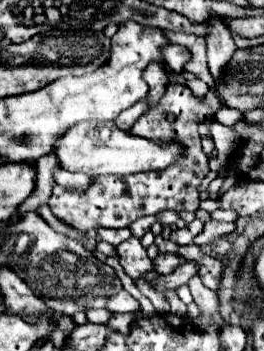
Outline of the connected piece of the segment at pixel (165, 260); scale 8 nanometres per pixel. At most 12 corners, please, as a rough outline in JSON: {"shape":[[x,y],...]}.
{"shape":[[159,253],[153,263],[159,275],[173,273],[187,263],[175,253]]}

